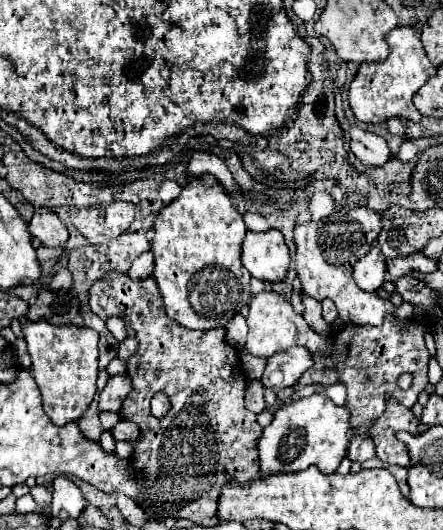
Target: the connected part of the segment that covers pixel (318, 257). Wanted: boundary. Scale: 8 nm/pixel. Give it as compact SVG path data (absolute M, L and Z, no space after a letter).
M366 207L340 209L334 215L320 219L318 223L310 221L294 229L294 243L296 243L294 261L304 293L318 301L330 297L336 303L340 319L348 325L366 325L366 323L380 325L386 313L394 315L398 320L413 317L412 303L403 302L399 307L395 307L390 301L380 299L376 293L362 291L352 277L354 263L368 253L370 245L378 239L380 231L382 231L380 215Z

